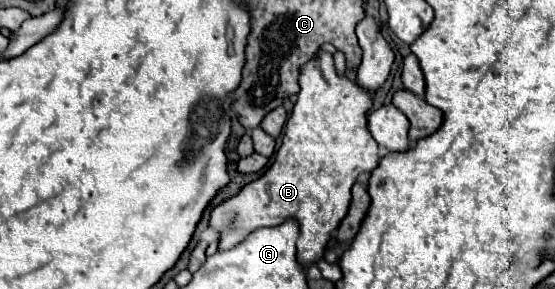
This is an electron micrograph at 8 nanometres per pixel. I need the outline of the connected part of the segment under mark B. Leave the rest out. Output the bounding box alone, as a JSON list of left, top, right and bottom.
[209,17,394,267]

